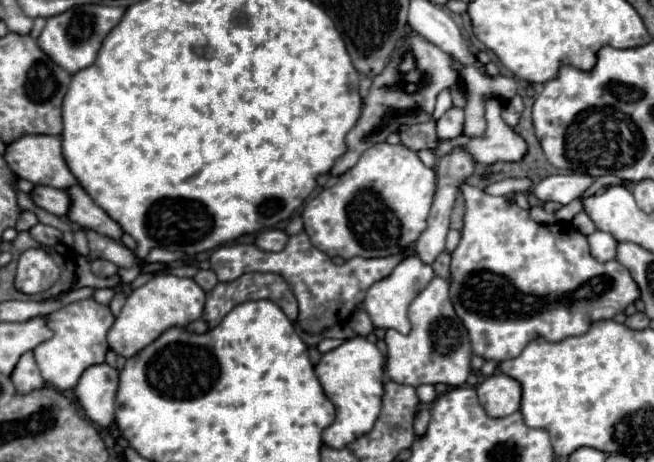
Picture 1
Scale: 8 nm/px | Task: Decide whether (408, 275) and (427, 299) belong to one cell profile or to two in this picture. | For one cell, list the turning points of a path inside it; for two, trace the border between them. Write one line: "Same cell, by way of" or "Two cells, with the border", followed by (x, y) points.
Two cells, with the border (386, 332), (388, 330), (395, 330), (403, 335), (408, 335), (411, 332), (410, 304), (429, 285), (435, 276)

